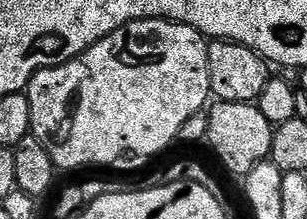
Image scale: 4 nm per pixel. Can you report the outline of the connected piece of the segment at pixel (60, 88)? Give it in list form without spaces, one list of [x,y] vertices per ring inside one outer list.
[[[130,20],[125,26],[113,30],[105,38],[101,38],[93,46],[89,46],[79,56],[58,64],[52,68],[43,68],[32,76],[25,89],[29,102],[29,118],[31,119],[30,135],[34,136],[45,150],[49,150],[49,158],[53,158],[56,169],[63,168],[91,168],[94,164],[115,164],[126,156],[159,156],[171,143],[179,140],[181,126],[193,114],[204,111],[212,99],[209,86],[209,54],[208,41],[193,26],[174,24],[171,20]]]

